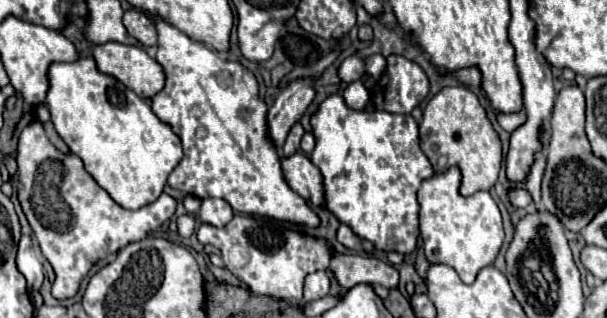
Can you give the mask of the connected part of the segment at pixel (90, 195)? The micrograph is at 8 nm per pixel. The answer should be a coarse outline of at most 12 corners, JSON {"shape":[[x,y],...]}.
{"shape":[[43,123],[19,135],[21,209],[73,299],[95,265],[169,221],[123,209]]}

